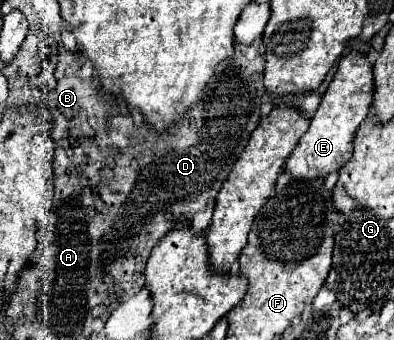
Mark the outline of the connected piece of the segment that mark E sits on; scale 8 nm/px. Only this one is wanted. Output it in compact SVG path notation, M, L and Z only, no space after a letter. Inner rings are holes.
M351 51L349 55L341 57L337 73L333 75L327 91L323 93L321 105L313 115L307 133L299 139L297 147L293 149L285 163L285 173L289 173L291 179L315 181L327 177L333 171L339 171L351 157L353 133L367 117L371 101L373 101L371 63L367 61L365 55Z

